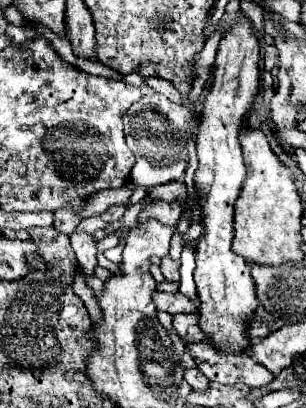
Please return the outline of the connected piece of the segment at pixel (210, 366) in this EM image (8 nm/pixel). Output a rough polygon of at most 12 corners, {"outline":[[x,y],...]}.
{"outline":[[188,344],[196,366],[220,384],[268,386],[272,374],[250,356],[220,356]]}

